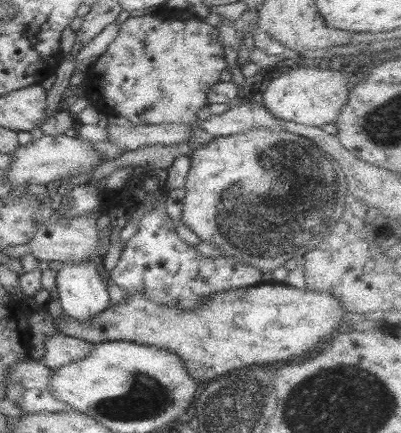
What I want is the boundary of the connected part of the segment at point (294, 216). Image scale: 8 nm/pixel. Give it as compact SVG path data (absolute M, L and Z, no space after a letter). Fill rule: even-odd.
M254 128L236 135L212 138L206 145L191 151L190 157L190 169L183 188L186 191L186 196L182 200L184 203L181 215L182 223L196 233L200 239L216 245L220 249L218 255L230 257L230 259L234 259L238 263L244 263L244 265L257 267L262 273L274 271L275 266L284 265L292 258L298 259L306 255L309 250L313 250L317 245L320 245L325 237L331 234L337 222L343 216L344 205L348 196L345 173L339 165L333 163L331 155L328 155L316 142L307 137L288 133L286 130L271 132L264 128Z

